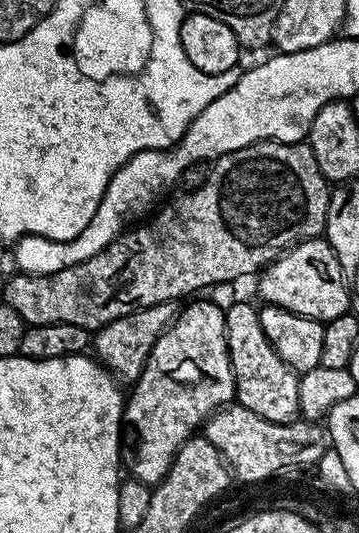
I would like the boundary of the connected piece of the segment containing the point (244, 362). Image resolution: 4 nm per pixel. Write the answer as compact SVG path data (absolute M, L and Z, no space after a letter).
M237 301L233 306L225 309L225 338L229 348L229 362L233 368L233 387L235 390L236 404L242 405L245 413L254 413L255 416L268 423L270 426L289 427L293 420L301 417L299 407L299 375L271 347L267 335L263 335L263 327L259 323L259 309L255 304L248 305L245 301Z

